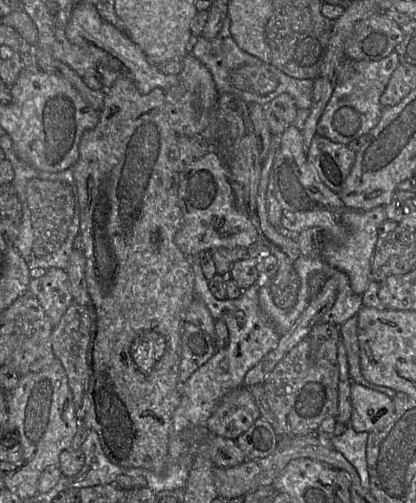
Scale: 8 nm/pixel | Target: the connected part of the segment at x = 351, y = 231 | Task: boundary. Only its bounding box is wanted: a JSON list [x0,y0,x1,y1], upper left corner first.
[272,124,387,296]

